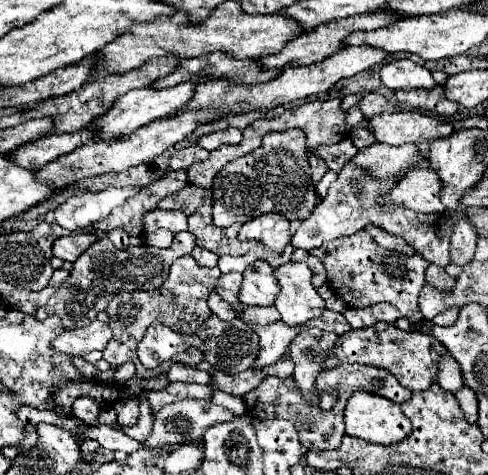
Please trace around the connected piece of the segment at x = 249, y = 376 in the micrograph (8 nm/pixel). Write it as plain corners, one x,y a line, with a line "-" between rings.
282,357
276,365
270,365
262,371
254,371
254,369
246,369
242,373
236,373
236,375
228,375
228,373
222,373
222,371
216,371
212,375
212,381
214,381
214,387
224,391
224,393
230,393
230,395
238,395
238,397
244,397
246,393
250,393
252,389
256,389
260,385
260,381
266,377
266,375
276,375
276,377
290,377
290,373
284,373
288,369
292,369
294,365
290,365
290,361
286,357

